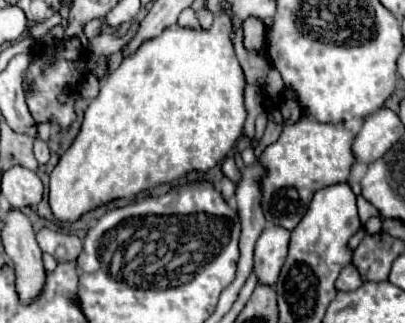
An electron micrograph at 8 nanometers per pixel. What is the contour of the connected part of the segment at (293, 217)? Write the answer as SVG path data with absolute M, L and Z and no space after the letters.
M300 119L292 125L284 125L280 139L266 147L258 161L268 169L262 181L264 191L264 215L268 225L282 225L284 229L294 229L304 217L308 203L318 189L316 181L326 181L336 185L338 167L342 167L342 179L350 177L350 169L356 163L352 153L354 133L342 123L318 123L316 119Z

